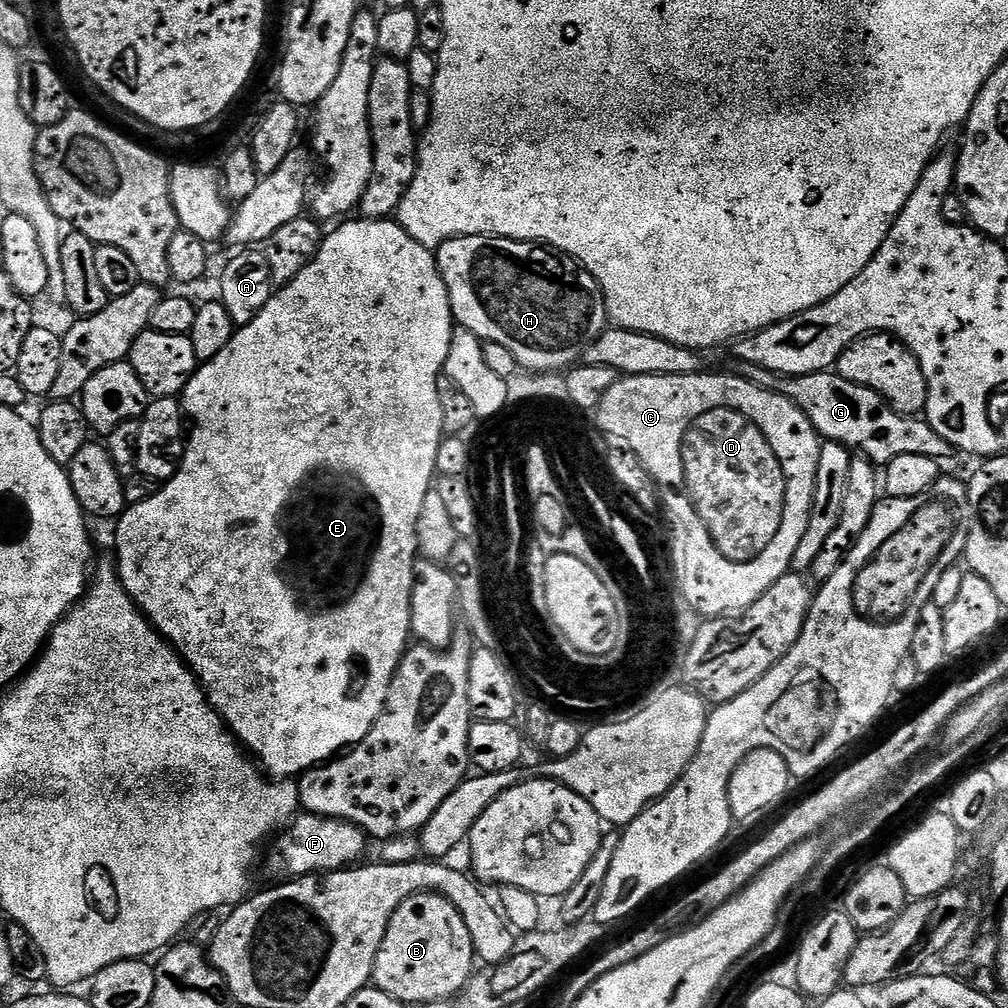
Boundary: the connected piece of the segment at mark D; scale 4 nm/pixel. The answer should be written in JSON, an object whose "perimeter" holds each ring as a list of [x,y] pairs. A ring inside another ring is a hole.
{"perimeter":[[[715,408],[699,415],[687,428],[682,458],[684,484],[691,491],[689,501],[696,509],[697,519],[704,522],[705,531],[711,535],[712,544],[732,564],[753,561],[773,541],[781,526],[785,504],[785,472],[765,435],[741,412],[732,408]]]}

